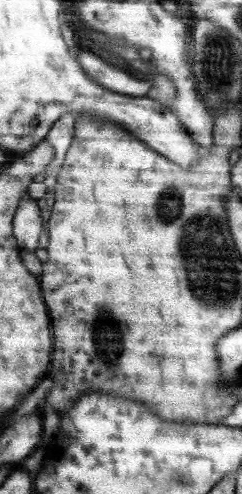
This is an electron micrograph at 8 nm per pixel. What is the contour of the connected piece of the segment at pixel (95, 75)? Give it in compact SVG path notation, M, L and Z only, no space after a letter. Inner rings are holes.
M77 50L76 56L78 63L85 69L86 75L112 92L131 97L146 97L150 87L153 86L153 81L136 80L129 73L120 70L115 65L107 64L97 55L94 56L92 52L78 52Z

